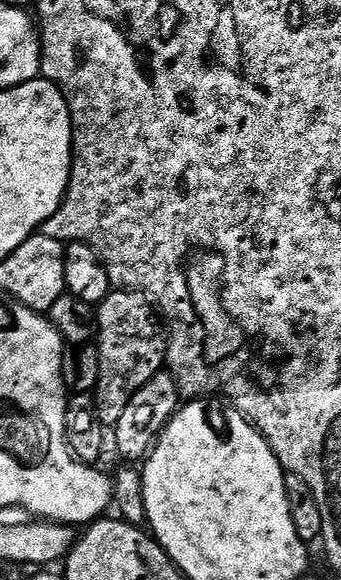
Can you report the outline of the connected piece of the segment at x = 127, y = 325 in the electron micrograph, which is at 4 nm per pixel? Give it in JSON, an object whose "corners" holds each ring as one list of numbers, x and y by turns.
{"corners":[[112,289,111,295,97,307,97,345,99,348,100,372,99,383,93,391,95,396,95,412,99,415,100,422,104,427,114,428,121,420,125,408,129,408,129,400,153,376,164,369,167,360,167,338,159,331,155,323,156,311,147,307,148,295,138,290]]}

